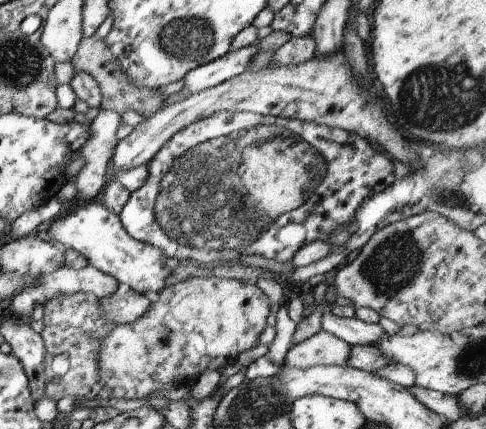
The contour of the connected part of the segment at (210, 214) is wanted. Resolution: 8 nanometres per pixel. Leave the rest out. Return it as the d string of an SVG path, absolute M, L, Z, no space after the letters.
M220 111L212 113L210 116L195 120L185 126L183 129L180 129L178 132L175 132L159 149L158 152L148 162L145 164L147 168L147 179L144 181L144 184L140 185L138 190L132 191L126 203L121 208L119 212L119 219L124 227L124 230L137 241L145 242L146 244L158 247L166 257L168 258L177 258L181 263L183 262L192 262L196 265L204 266L205 264L212 264L213 261L218 260L220 264L230 265L236 264L235 259L240 255L246 254L256 254L259 258L270 258L274 259L278 264L280 262L290 262L291 258L294 256L294 253L306 243L311 243L314 241L324 241L329 237L329 235L335 230L340 229L344 225L350 224L356 209L360 206L360 203L367 199L371 194L379 193L381 190L384 190L387 186L390 186L394 182L394 175L392 174L392 161L388 158L387 155L379 153L375 149L372 149L372 146L368 141L361 136L352 134L351 132L342 131L338 127L327 127L326 125L319 125L312 121L301 121L298 119L283 119L282 117L273 117L270 115L259 115L258 113L253 113L250 111L236 111L236 112L226 112Z

